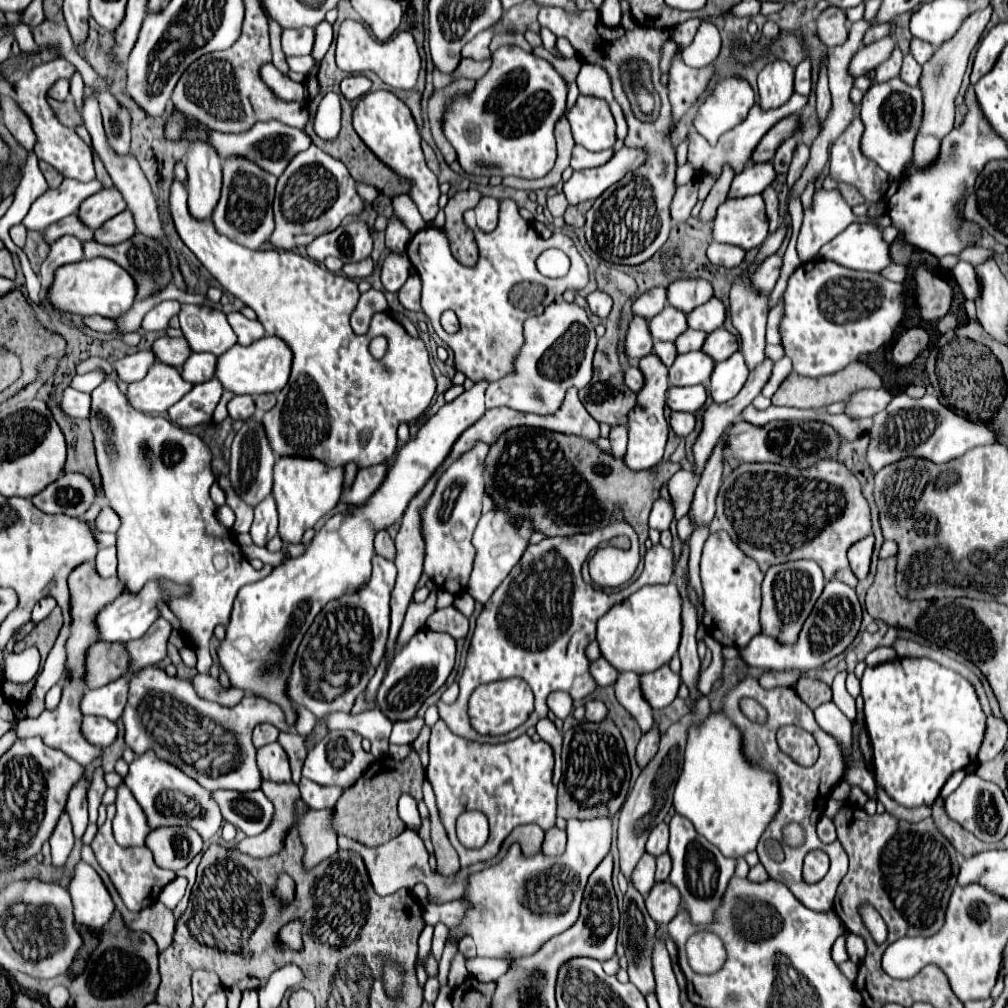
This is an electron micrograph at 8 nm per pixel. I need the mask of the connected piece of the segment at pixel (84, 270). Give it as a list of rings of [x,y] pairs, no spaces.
[[[107,258],[81,260],[75,264],[65,264],[57,268],[53,284],[45,292],[45,300],[51,304],[51,308],[59,312],[71,312],[77,316],[119,318],[131,308],[135,300],[135,282],[113,260],[107,260]]]

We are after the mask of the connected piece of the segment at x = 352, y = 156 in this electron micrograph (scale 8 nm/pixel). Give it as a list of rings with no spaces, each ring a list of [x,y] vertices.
[[[341,98],[341,132],[339,132],[339,136],[337,136],[335,140],[317,142],[317,146],[319,146],[321,150],[325,150],[327,154],[331,154],[331,156],[335,156],[335,158],[339,158],[339,160],[343,160],[343,162],[347,164],[347,168],[349,168],[353,180],[375,186],[375,188],[377,188],[381,194],[385,194],[387,198],[395,198],[395,196],[399,196],[399,194],[405,194],[405,190],[407,190],[409,186],[407,186],[405,182],[397,180],[397,176],[395,176],[385,164],[381,164],[381,162],[375,158],[375,154],[361,142],[361,138],[357,136],[357,132],[355,132],[353,126],[351,126],[351,114],[353,114],[353,102]]]

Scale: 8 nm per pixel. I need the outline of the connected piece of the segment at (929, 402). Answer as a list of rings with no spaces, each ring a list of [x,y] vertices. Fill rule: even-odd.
[[[905,392],[897,394],[885,410],[873,416],[873,426],[867,434],[871,438],[867,448],[867,464],[873,472],[879,472],[881,468],[907,456],[917,456],[935,464],[945,464],[953,458],[963,456],[975,446],[993,444],[997,440],[995,432],[989,426],[973,424],[955,410],[941,406],[937,396],[925,394],[923,398],[909,398]]]

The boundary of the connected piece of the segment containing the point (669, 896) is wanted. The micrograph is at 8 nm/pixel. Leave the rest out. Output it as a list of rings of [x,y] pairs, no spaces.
[[[657,882],[645,898],[645,908],[659,926],[667,926],[679,912],[679,906],[681,896],[677,888],[669,882]]]

